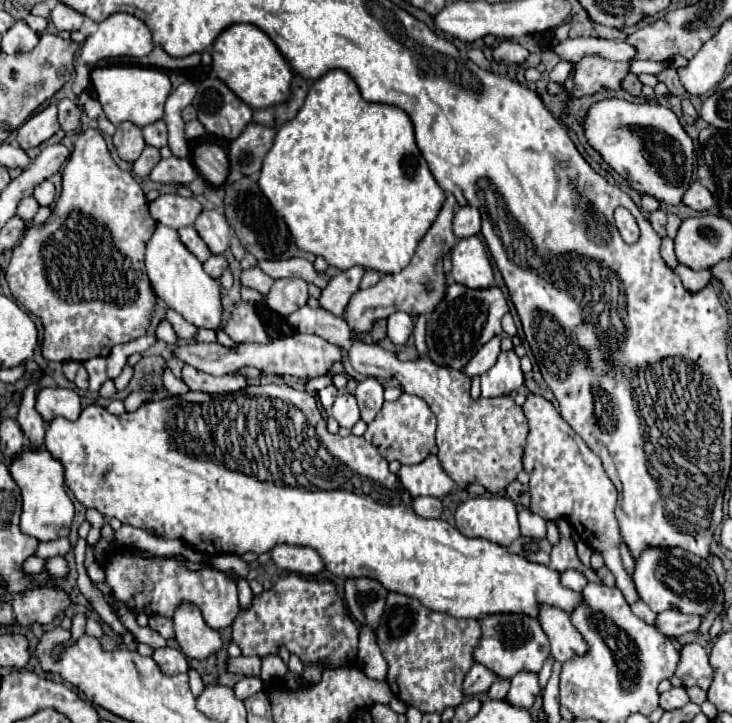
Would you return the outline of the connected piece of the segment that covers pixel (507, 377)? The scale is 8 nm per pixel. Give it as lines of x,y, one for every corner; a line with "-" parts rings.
514,351
500,353
490,371
482,375
482,397
500,397
518,391
524,385
520,357

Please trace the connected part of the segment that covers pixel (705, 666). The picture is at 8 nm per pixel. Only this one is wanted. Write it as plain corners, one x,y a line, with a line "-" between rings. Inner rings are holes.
698,643
684,645
680,653
680,665
676,669
676,677
682,681
686,689
700,687
708,691
714,679
714,667
710,667
706,649
702,649

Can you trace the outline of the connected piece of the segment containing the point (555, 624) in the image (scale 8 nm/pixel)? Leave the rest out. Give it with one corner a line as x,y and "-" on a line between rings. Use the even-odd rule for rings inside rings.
550,605
538,607
538,621
542,629
546,631
552,647
552,657
560,663
572,659
574,655
586,653
588,645
578,633
578,629
572,625
566,611

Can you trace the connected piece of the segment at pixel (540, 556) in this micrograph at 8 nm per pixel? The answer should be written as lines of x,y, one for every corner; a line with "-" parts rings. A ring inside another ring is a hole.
518,537
508,551
514,555
520,555
532,563
540,563
540,565
548,565
550,561
550,549
552,545
546,539
530,539
530,537

